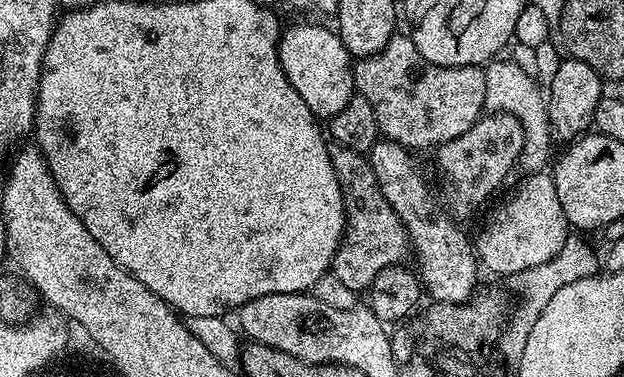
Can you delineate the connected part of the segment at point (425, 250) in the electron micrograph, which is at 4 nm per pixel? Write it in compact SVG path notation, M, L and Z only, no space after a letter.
M380 139L373 143L371 152L366 154L373 167L381 195L393 207L393 211L407 226L407 239L413 250L413 261L419 264L417 276L432 302L462 305L471 300L477 292L481 265L476 258L472 238L457 224L454 216L439 213L439 205L427 187L423 175L414 161L412 150L401 143Z

